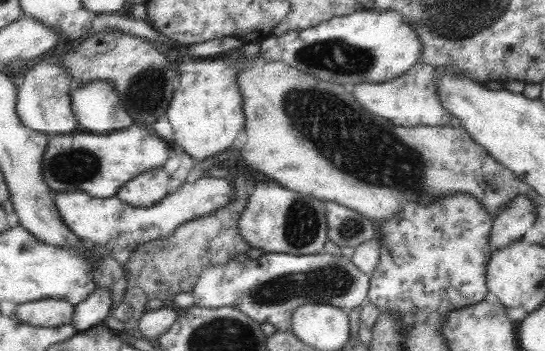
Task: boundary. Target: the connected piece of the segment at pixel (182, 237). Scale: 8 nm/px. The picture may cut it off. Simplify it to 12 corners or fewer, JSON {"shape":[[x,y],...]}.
{"shape":[[246,174],[234,199],[131,252],[123,330],[149,300],[191,292],[208,264],[250,250],[239,233]]}

